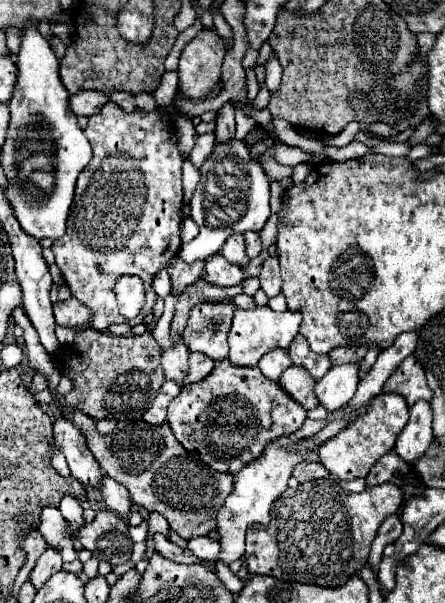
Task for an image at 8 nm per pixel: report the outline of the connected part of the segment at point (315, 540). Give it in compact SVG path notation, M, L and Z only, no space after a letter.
M317 479L299 485L297 489L287 489L271 509L269 525L253 525L247 529L247 569L251 575L271 575L281 581L301 581L315 583L323 587L339 587L351 575L355 575L367 561L371 541L377 535L379 525L391 513L397 513L401 507L403 491L393 483L383 483L365 489L363 493L347 493L337 487L337 481Z

